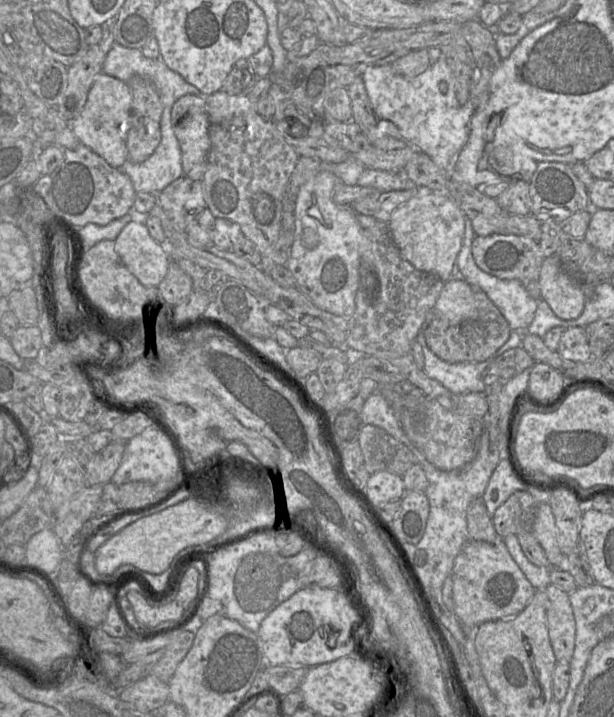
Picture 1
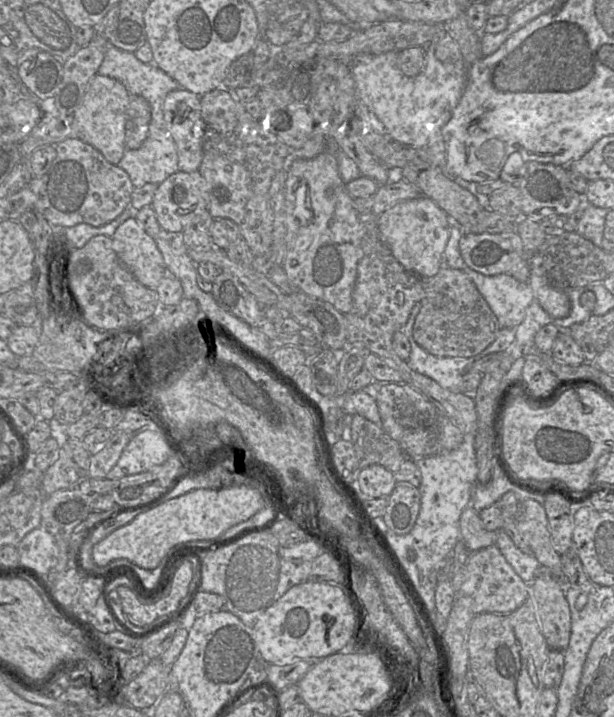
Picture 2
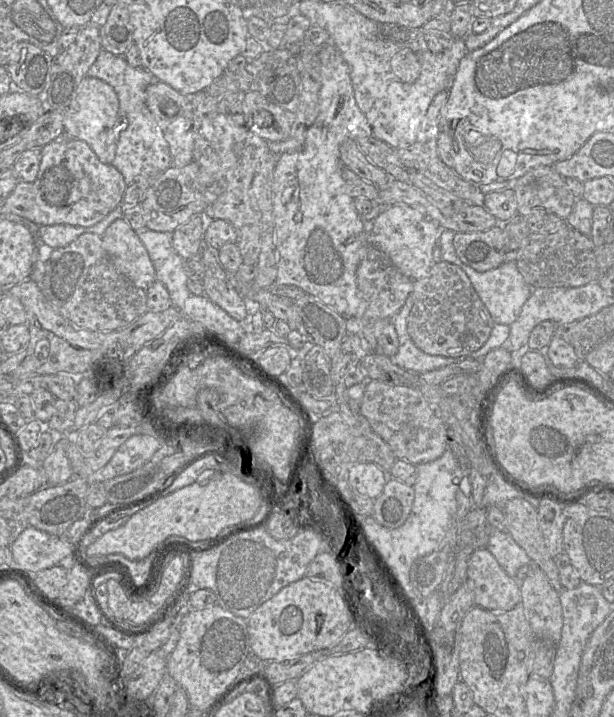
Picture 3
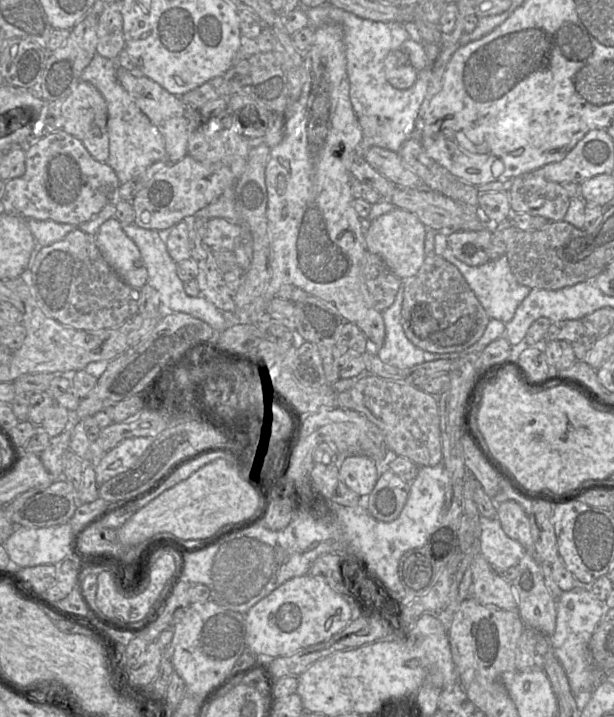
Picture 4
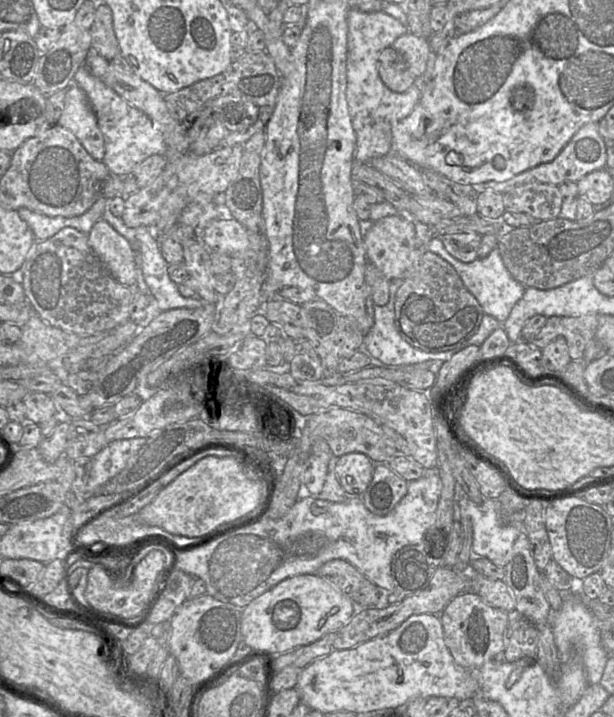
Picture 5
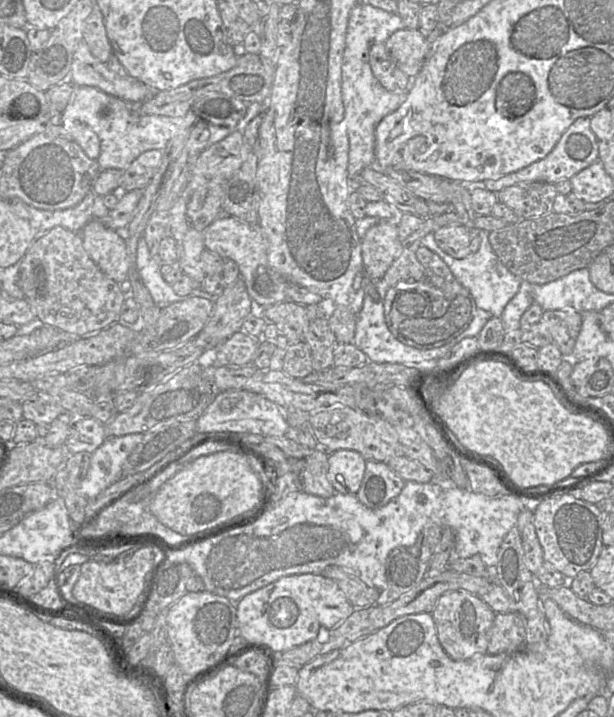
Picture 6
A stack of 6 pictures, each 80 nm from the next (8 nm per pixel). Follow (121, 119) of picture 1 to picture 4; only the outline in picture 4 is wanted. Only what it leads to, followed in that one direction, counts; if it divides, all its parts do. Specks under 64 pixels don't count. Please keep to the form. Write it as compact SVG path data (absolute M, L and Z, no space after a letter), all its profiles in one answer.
M80 80L71 94L63 101L61 128L79 139L90 155L106 163L109 157L109 136L107 131L107 104L101 93L89 82Z

